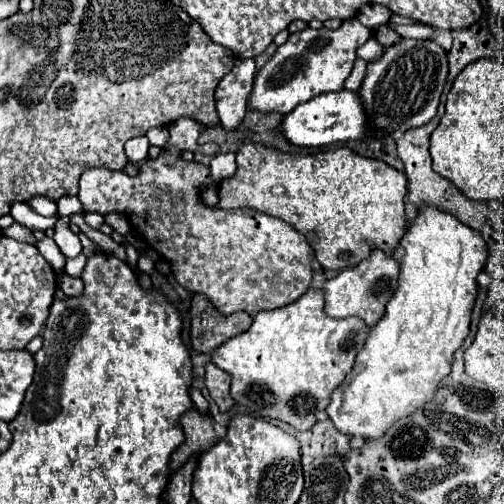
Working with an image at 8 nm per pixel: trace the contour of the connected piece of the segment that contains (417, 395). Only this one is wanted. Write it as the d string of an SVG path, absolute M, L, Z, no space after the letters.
M425 205L417 211L417 217L409 223L407 233L401 237L403 257L399 261L399 279L393 297L387 303L385 315L369 331L369 337L355 357L353 371L345 381L331 393L331 403L327 407L329 419L341 433L361 435L365 439L377 439L405 415L423 407L433 399L439 383L451 371L451 359L463 339L469 335L469 317L477 297L477 275L487 263L487 245L477 229L465 227L455 215L435 207Z

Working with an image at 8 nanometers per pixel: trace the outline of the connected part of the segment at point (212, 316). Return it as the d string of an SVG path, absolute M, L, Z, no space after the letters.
M193 295L191 299L191 347L201 353L211 353L223 345L229 337L235 337L251 327L251 315L245 311L233 315L221 315L205 295Z

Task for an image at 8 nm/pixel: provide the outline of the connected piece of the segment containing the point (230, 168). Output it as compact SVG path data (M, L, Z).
M225 153L225 155L215 155L209 163L211 169L211 179L215 185L219 185L223 179L229 179L237 167L235 167L235 155L233 153Z

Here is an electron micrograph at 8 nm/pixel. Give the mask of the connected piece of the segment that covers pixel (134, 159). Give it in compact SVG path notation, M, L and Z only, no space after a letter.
M135 137L125 143L125 155L131 163L139 163L147 159L147 149L149 149L149 139L147 137Z

